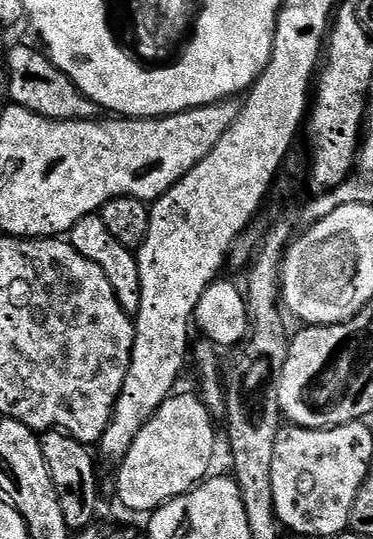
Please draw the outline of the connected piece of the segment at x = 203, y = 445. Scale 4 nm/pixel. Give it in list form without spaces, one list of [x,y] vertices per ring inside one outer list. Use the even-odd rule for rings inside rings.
[[[200,394],[170,395],[163,405],[139,429],[135,437],[135,445],[127,453],[127,457],[116,468],[117,471],[117,495],[121,503],[129,511],[145,511],[152,513],[157,508],[170,503],[175,497],[188,495],[194,487],[198,486],[210,474],[209,466],[213,463],[213,454],[217,451],[217,431],[213,428],[214,416],[205,408],[205,403]]]

